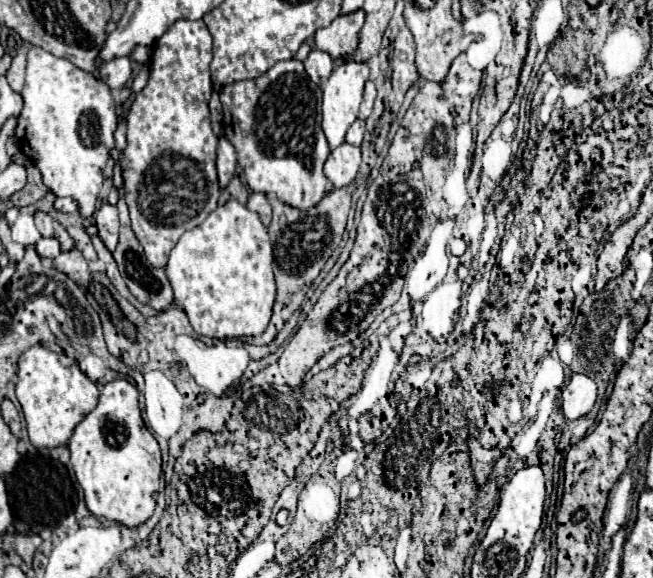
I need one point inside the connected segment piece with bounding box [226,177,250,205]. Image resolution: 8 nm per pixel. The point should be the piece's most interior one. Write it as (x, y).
(237, 191)

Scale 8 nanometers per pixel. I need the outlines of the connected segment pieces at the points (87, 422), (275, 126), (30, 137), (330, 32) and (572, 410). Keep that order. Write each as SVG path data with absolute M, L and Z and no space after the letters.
M126 379L102 385L98 405L78 423L68 441L72 467L84 489L88 511L130 529L152 517L162 475L160 447L142 421L138 395L136 385Z
M296 59L278 61L258 79L220 89L224 137L234 145L252 191L274 193L282 203L308 211L334 189L322 171L330 149L320 129L320 97L320 87L308 81L302 61Z
M40 47L28 51L24 109L18 117L16 137L22 153L42 173L42 183L56 197L72 197L84 219L96 211L102 189L102 167L114 147L116 105L108 85L94 73L82 71L68 59L54 57Z
M362 9L350 15L340 15L332 21L332 25L316 31L316 47L328 53L332 59L350 57L358 49L358 37L362 25L364 25Z
M572 375L562 393L562 411L566 419L580 419L592 411L596 403L596 383L588 375Z

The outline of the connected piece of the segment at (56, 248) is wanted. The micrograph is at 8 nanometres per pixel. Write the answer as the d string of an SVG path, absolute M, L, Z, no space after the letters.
M40 239L36 243L36 251L42 259L56 259L60 255L60 243L56 239Z

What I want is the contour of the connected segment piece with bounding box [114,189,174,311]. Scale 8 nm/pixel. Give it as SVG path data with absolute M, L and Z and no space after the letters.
M124 189L118 191L122 197L118 201L118 213L120 213L120 241L118 241L118 247L116 247L116 253L114 253L114 259L118 263L118 269L124 277L124 283L128 285L128 289L132 291L132 295L144 303L144 305L150 305L152 309L156 311L166 311L174 305L174 295L172 295L172 287L168 285L168 277L164 273L164 269L152 269L152 265L148 265L146 257L144 257L144 249L140 247L140 243L136 241L136 235L132 233L132 227L130 227L130 217L128 217L128 205L124 201Z

